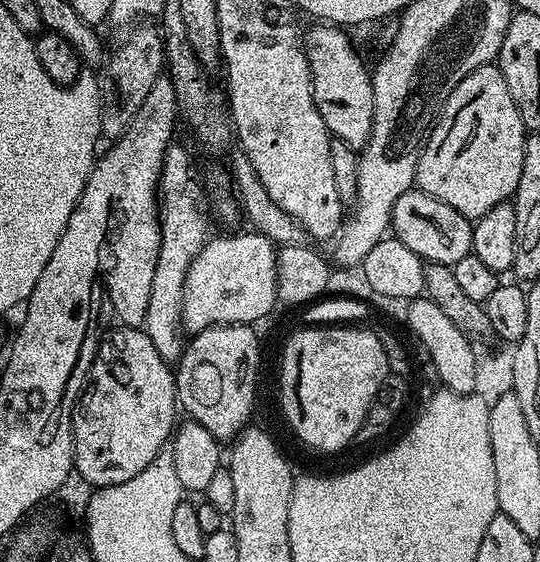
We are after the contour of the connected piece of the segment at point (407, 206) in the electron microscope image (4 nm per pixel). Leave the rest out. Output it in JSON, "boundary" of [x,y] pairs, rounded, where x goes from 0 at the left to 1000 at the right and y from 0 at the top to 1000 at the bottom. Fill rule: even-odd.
{"boundary":[[[765,333],[744,347],[744,354],[737,354],[737,361],[730,361],[722,407],[781,464],[835,475],[848,468],[848,461],[874,448],[874,402],[876,395],[841,375],[833,361],[819,361],[819,354],[804,354],[804,347]]]}

